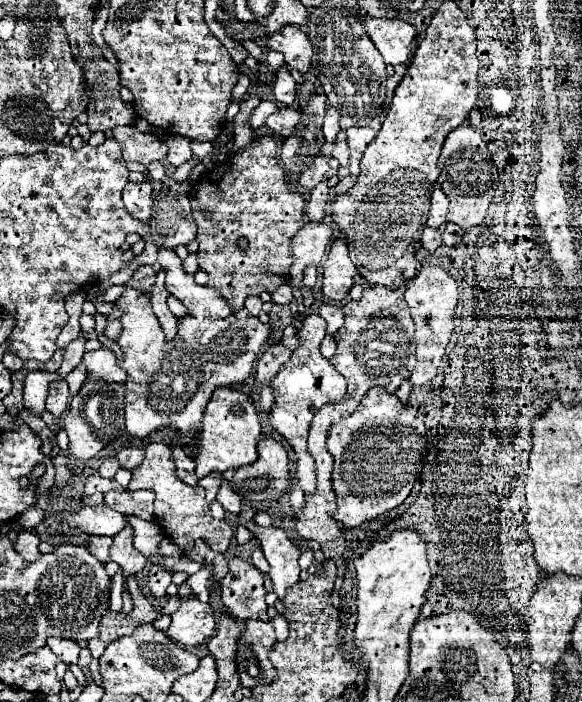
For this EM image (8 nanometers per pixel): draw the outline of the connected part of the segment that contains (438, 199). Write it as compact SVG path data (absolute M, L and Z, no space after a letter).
M435 189L433 195L431 195L431 209L429 209L429 219L427 219L429 227L437 227L439 229L445 223L447 205L449 205L447 195L441 189Z

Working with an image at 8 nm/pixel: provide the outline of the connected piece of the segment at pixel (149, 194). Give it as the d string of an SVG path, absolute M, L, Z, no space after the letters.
M149 181L143 183L127 183L123 189L125 209L139 221L147 223L153 209L153 189Z

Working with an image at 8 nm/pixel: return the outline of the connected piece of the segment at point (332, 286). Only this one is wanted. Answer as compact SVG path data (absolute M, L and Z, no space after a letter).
M337 239L327 251L321 265L323 265L323 279L321 279L323 295L333 301L345 301L351 287L355 285L355 273L357 273L357 269L349 259L347 243L343 239Z

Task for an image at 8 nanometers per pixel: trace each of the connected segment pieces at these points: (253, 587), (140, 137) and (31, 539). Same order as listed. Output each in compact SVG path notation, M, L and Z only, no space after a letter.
M229 559L229 573L223 577L221 585L221 601L237 619L259 619L269 621L267 603L265 603L265 587L263 573L257 571L243 559Z
M135 125L115 127L113 139L117 139L117 143L121 145L125 161L137 161L143 165L165 159L167 151L169 151L167 145L157 139L155 133L151 133L151 131L141 133Z
M21 531L19 539L15 541L15 551L25 559L25 561L37 561L39 559L39 537L29 531Z

